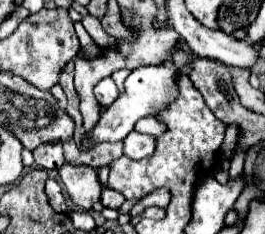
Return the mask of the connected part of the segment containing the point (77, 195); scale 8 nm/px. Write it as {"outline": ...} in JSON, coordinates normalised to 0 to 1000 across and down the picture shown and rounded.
{"outline":[[[234,705],[219,748],[264,833],[264,850],[317,902],[340,902],[362,859],[377,859],[385,791],[370,774],[362,722],[332,705]]]}

